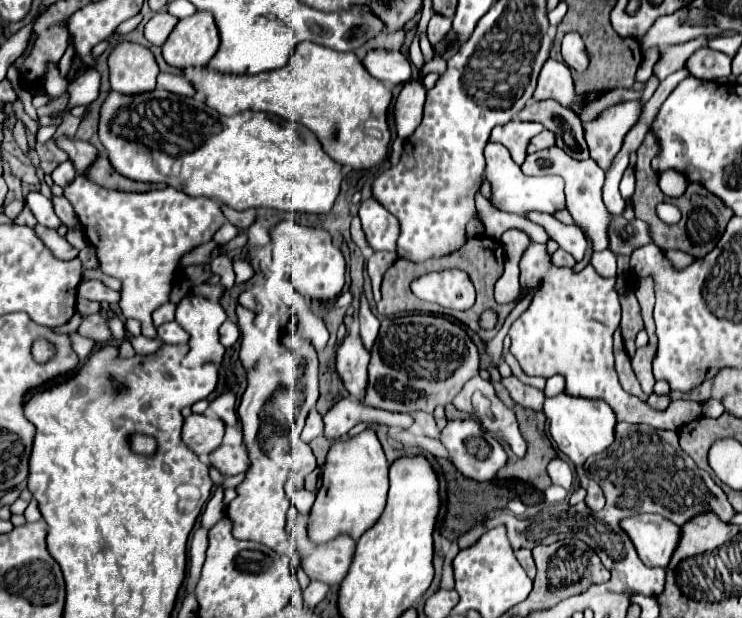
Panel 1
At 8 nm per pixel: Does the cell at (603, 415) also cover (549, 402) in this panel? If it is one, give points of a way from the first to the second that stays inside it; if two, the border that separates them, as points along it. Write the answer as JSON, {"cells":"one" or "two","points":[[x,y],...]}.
{"cells":"one","points":[[574,416]]}

